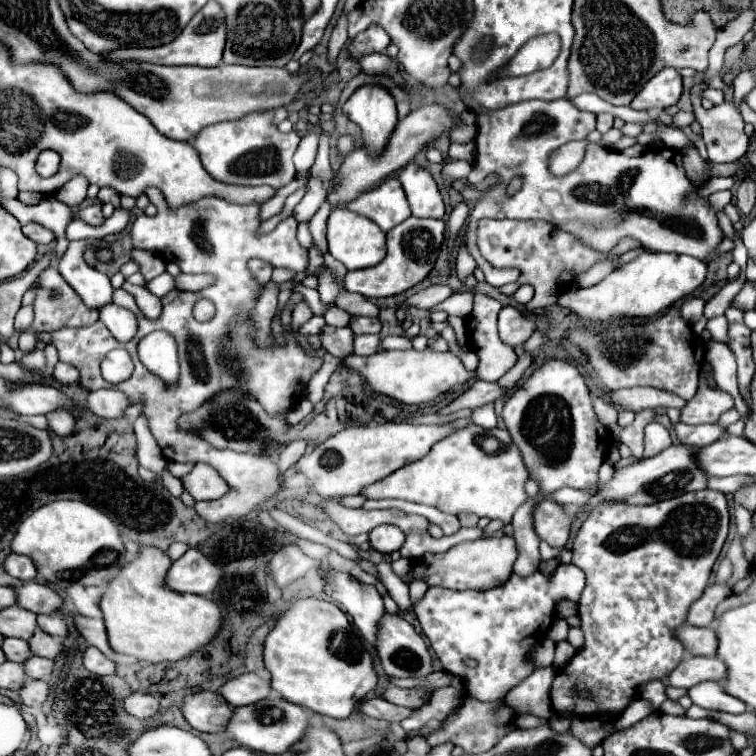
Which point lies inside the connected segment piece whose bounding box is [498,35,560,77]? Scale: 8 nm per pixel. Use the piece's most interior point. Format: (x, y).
(540, 52)

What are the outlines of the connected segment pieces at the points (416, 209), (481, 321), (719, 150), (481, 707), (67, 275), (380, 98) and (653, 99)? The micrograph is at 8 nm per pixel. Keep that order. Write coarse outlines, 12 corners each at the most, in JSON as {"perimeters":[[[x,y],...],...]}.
{"perimeters":[[[410,161],[398,175],[412,215],[444,217],[428,169]],[[474,293],[468,317],[476,377],[498,381],[516,361],[498,337],[502,305]],[[702,83],[692,87],[696,121],[712,163],[732,163],[748,149],[734,99],[702,109]],[[466,697],[452,721],[426,741],[466,753],[492,749],[510,727],[494,723],[498,703]],[[72,241],[58,263],[66,283],[88,307],[112,301],[110,279],[84,261],[86,245]],[[362,85],[344,103],[364,147],[386,147],[398,123],[396,101],[380,85]],[[662,69],[632,99],[636,111],[666,109],[682,95],[676,69]]]}

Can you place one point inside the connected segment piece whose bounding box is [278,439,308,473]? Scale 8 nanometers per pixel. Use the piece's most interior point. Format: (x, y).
(295, 450)

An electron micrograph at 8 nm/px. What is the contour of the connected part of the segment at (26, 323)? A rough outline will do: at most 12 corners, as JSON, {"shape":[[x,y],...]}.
{"shape":[[32,305],[20,307],[14,329],[28,331],[32,325]]}

